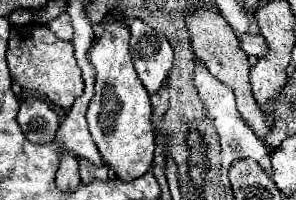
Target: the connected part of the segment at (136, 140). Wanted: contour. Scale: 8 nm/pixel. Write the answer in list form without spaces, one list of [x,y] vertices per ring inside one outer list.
[[[106,19],[102,27],[102,37],[96,39],[90,49],[90,63],[96,69],[96,93],[88,109],[88,127],[104,165],[108,165],[120,181],[132,181],[142,177],[152,167],[152,105],[142,81],[132,67],[128,51],[130,33],[126,23],[118,19]]]

